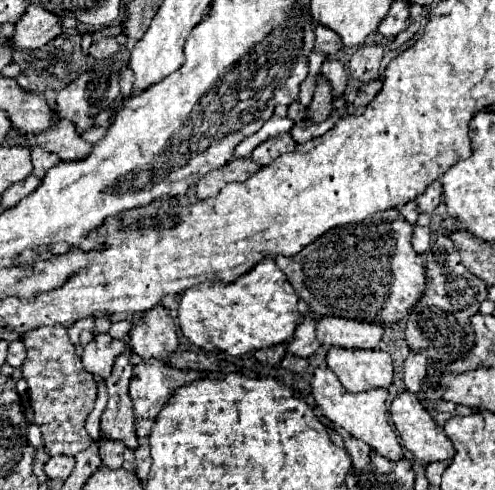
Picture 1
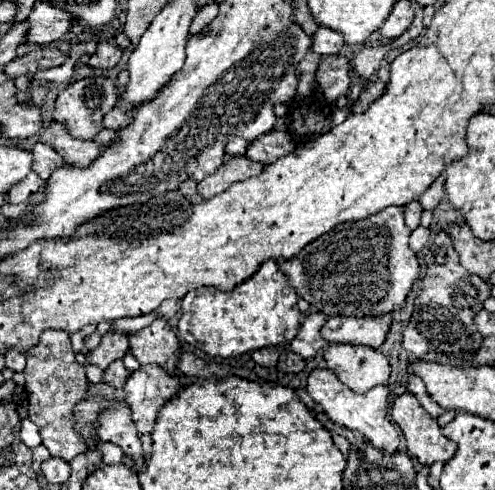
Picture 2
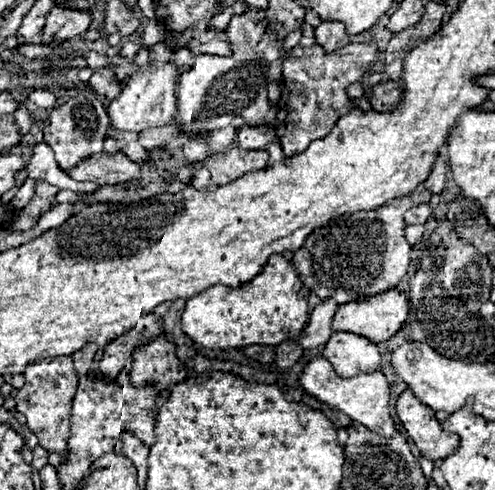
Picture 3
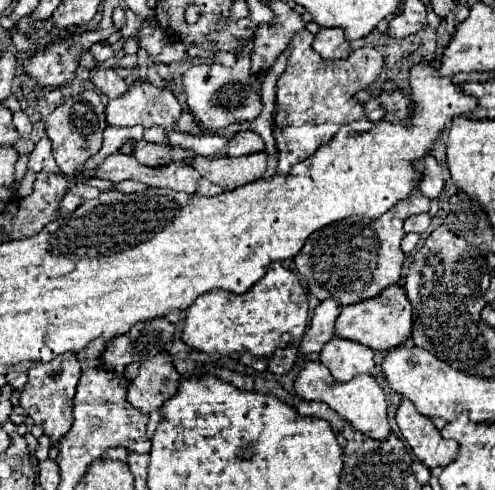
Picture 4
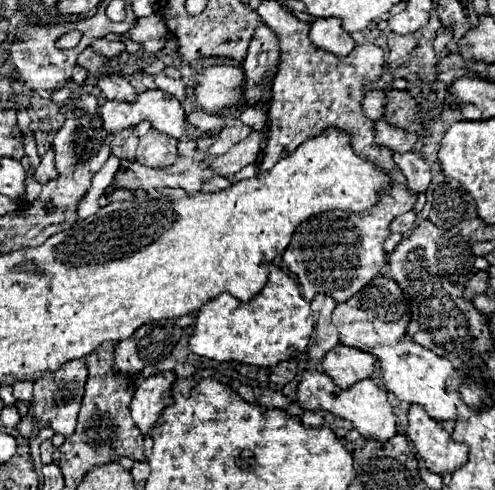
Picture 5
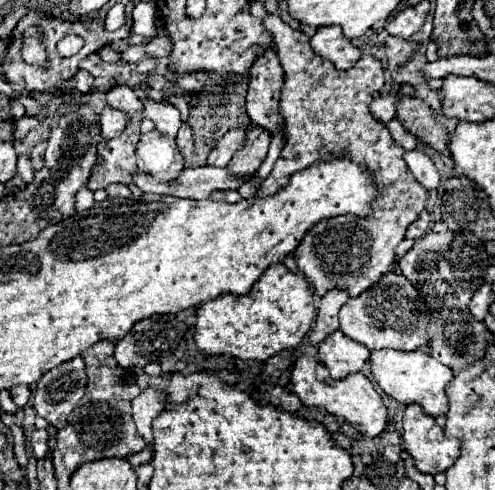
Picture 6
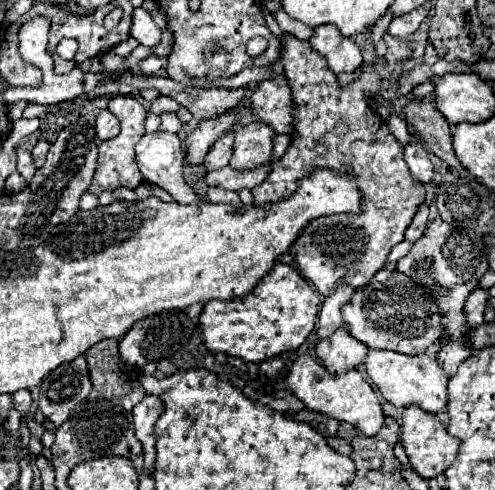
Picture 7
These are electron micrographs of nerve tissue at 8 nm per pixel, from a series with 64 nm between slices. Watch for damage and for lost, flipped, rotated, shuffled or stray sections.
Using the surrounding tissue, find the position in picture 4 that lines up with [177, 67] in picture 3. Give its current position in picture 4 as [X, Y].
[179, 60]

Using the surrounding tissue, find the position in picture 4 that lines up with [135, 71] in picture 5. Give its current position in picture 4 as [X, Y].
[135, 76]

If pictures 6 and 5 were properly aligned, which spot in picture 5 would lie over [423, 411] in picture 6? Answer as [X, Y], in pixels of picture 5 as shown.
[430, 413]

